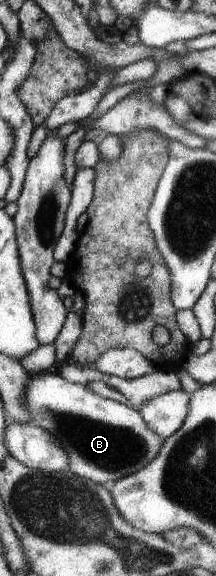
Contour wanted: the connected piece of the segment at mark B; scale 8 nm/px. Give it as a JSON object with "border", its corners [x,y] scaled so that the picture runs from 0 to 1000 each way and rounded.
{"border":[[[255,639],[130,651],[130,661],[120,661],[111,682],[102,682],[102,700],[139,720],[134,734],[222,748],[259,762],[264,773],[306,783],[315,818],[343,828],[417,832],[421,837],[463,842],[505,844],[509,839],[560,828],[630,821],[685,800],[704,800],[722,793],[722,786],[750,773],[755,760],[676,741],[676,734],[657,731],[634,712],[593,707],[588,701],[537,700],[514,693],[463,689],[463,684],[417,679],[403,667],[370,668],[370,665],[306,661],[282,651],[269,651]]]}

